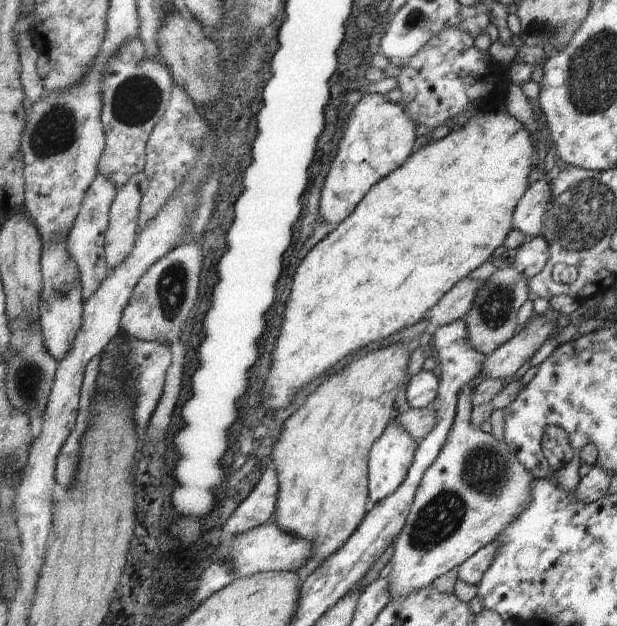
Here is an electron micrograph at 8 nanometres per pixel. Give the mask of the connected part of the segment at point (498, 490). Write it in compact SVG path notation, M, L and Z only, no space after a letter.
M475 382L464 384L457 393L456 410L437 456L425 468L413 495L405 522L391 546L391 572L386 576L387 592L390 600L401 598L401 594L411 594L413 590L421 590L429 586L435 578L449 572L451 568L463 564L469 556L481 550L487 543L494 541L497 534L509 526L509 522L525 510L529 502L529 489L533 478L519 462L509 454L505 440L495 439L490 433L471 424L470 416L471 386Z

